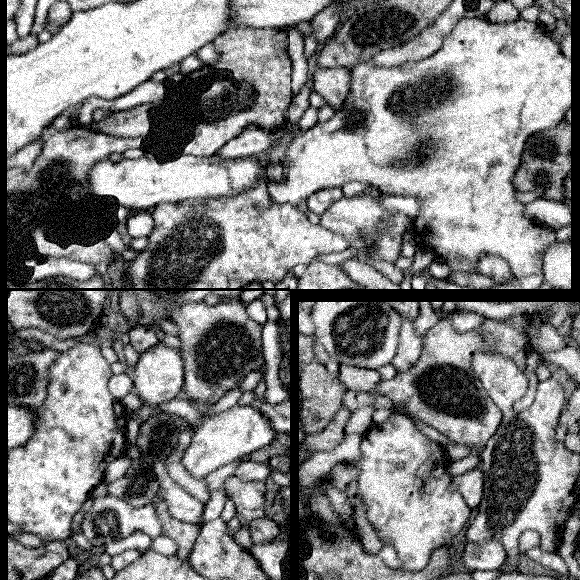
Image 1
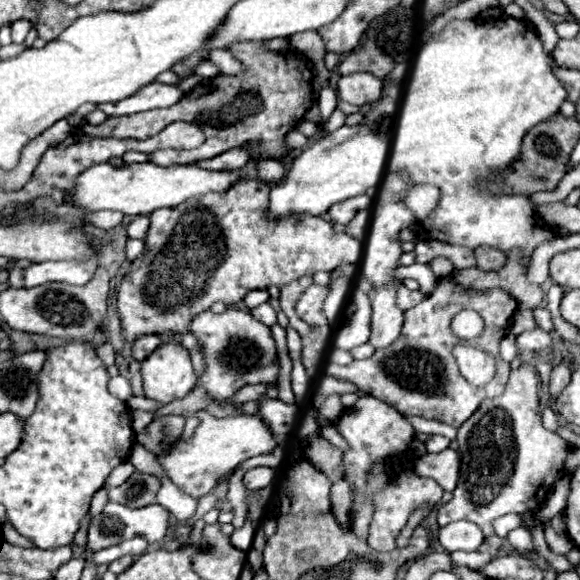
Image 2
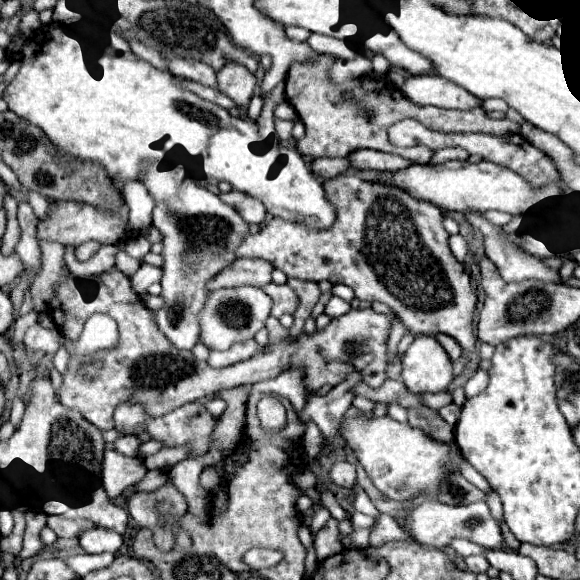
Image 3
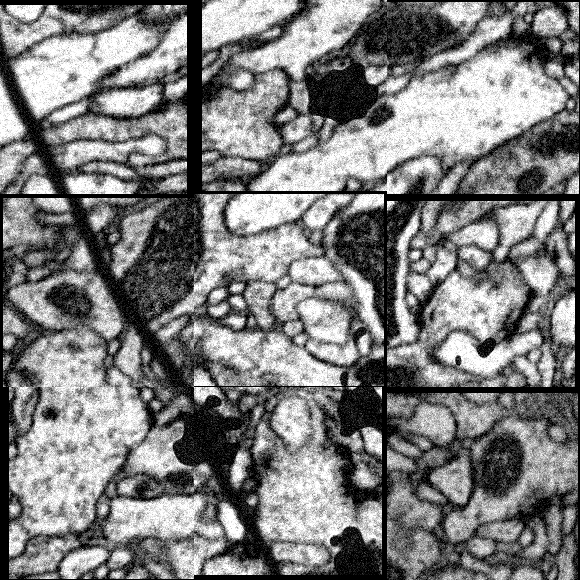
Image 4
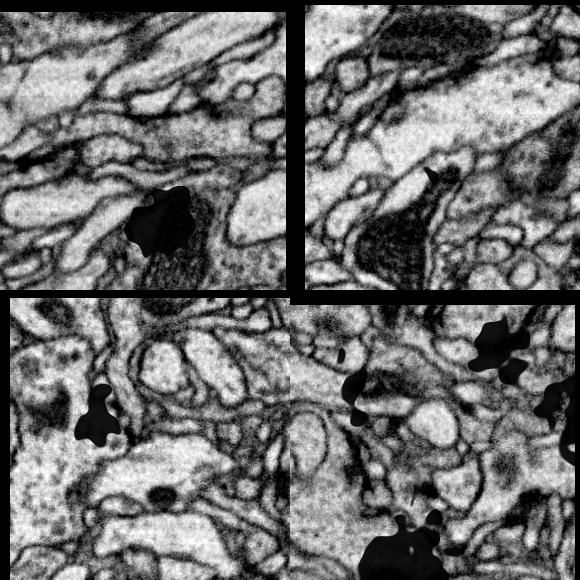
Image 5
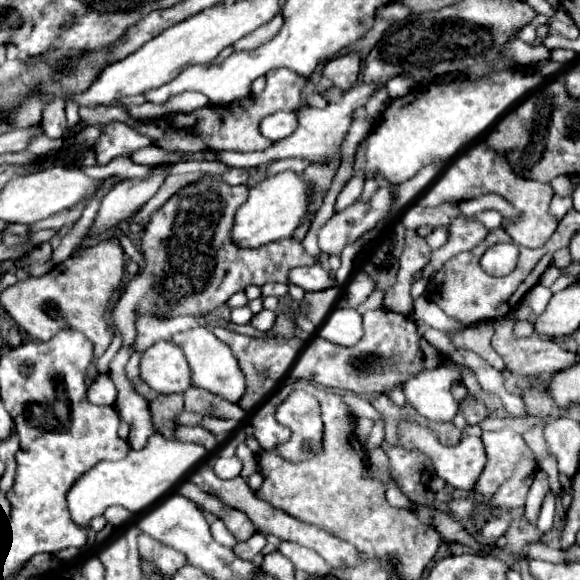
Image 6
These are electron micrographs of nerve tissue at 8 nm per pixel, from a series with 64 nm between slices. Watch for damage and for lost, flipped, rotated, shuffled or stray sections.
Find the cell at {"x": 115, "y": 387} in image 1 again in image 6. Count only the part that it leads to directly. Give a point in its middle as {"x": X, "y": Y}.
{"x": 103, "y": 392}

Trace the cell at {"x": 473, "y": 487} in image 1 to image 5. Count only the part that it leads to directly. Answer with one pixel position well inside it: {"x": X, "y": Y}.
{"x": 457, "y": 487}

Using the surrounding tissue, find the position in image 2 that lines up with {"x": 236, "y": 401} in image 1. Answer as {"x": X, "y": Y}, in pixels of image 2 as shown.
{"x": 248, "y": 406}

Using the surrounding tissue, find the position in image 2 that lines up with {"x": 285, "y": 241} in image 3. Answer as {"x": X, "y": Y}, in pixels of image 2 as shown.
{"x": 307, "y": 245}

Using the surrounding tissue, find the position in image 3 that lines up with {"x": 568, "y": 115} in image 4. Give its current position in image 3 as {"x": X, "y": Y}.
{"x": 6, "y": 112}

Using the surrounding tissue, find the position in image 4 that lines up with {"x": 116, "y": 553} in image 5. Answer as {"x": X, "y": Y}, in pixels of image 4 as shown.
{"x": 129, "y": 537}

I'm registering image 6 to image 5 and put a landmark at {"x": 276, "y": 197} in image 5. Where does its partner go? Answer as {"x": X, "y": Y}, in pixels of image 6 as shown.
{"x": 291, "y": 197}

